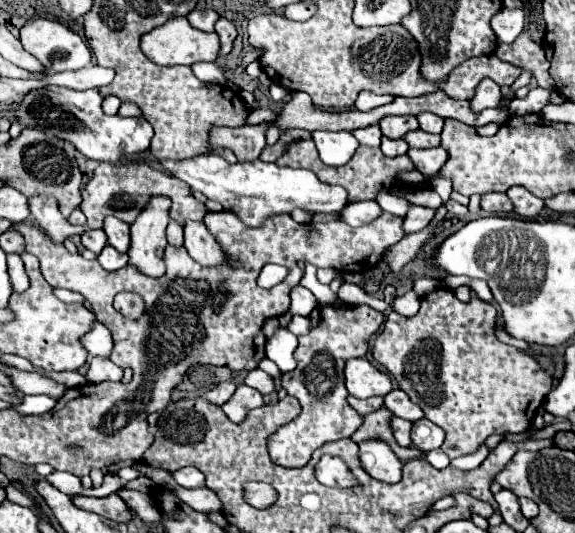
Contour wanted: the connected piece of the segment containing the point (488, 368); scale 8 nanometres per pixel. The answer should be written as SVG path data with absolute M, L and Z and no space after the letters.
M441 288L421 298L421 308L411 318L391 312L371 348L375 362L397 380L399 388L417 402L417 406L421 406L425 418L445 430L441 450L449 458L477 452L491 434L525 432L553 384L553 378L545 374L529 354L495 338L495 318L497 310L489 302L483 302L477 296L469 302L461 302L451 288Z

